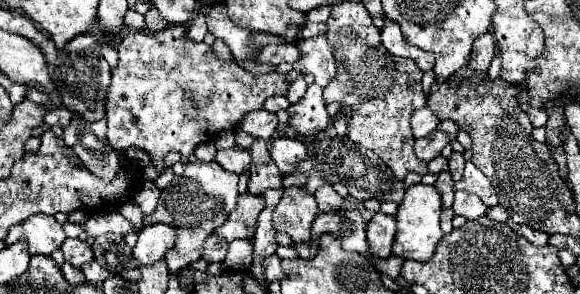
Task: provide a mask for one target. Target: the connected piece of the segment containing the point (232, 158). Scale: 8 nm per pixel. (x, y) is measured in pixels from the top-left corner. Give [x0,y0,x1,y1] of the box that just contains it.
[214,147,252,175]

